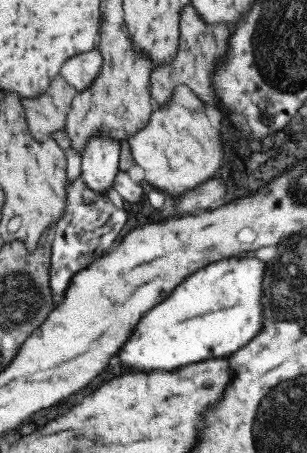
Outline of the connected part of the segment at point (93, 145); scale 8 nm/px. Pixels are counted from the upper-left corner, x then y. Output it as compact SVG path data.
M89 137L80 150L80 177L93 191L105 195L119 171L121 143L109 137Z

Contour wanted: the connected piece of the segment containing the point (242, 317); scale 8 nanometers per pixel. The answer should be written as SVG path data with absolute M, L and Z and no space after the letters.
M229 258L189 274L173 292L145 312L121 352L125 368L173 370L191 362L221 358L245 346L261 328L259 280L265 266L255 258Z

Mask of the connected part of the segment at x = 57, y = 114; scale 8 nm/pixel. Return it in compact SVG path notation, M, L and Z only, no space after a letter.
M55 76L53 82L41 94L33 98L23 97L20 99L28 131L37 142L49 139L49 134L56 130L63 130L66 112L75 94L77 91L69 84L65 84L61 76Z

